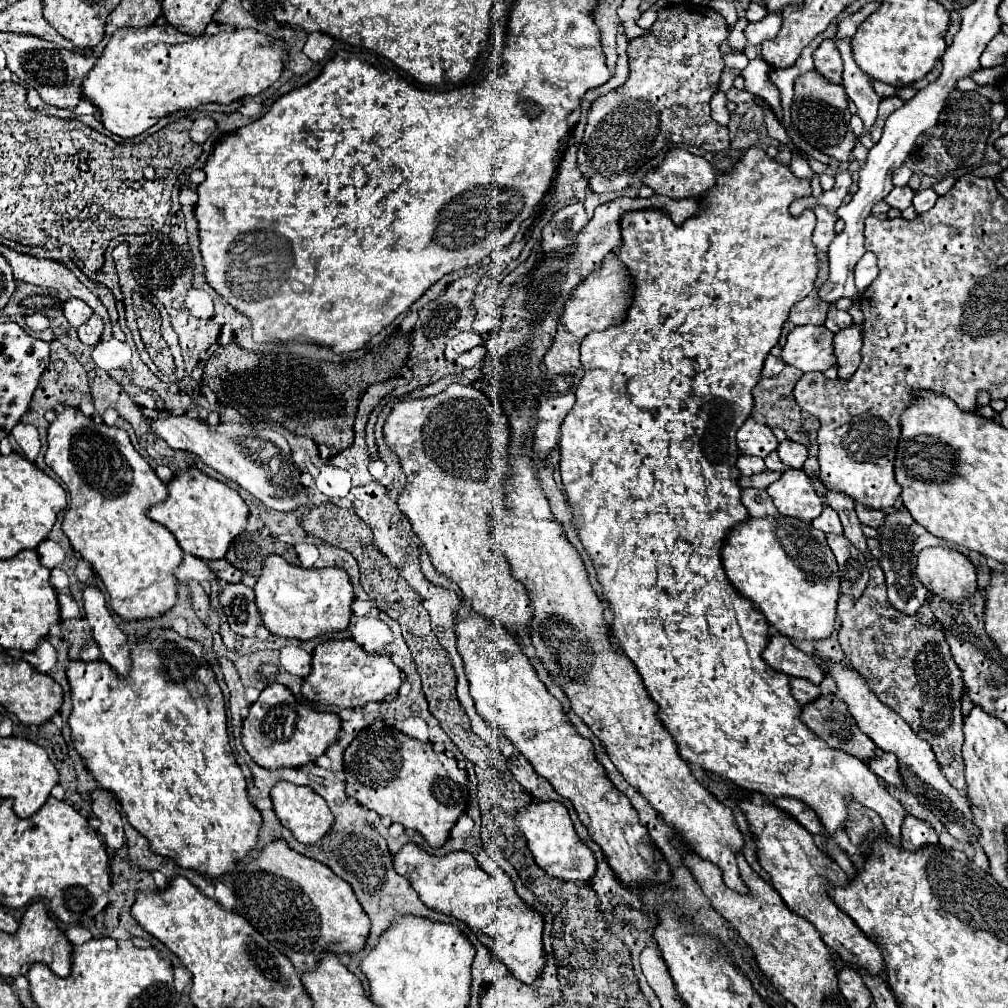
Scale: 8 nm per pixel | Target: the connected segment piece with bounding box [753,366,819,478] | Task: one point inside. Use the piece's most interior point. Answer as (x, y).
(774, 399)

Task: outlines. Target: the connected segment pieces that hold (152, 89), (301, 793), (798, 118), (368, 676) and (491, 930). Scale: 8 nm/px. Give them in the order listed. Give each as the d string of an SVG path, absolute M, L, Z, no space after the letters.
M171 24L119 28L85 76L81 94L97 106L101 124L111 134L131 140L173 112L195 110L207 102L231 104L243 96L263 92L281 76L285 52L285 44L257 30L189 36Z
M277 782L271 790L271 800L273 800L275 814L281 820L281 824L289 828L301 844L315 844L329 832L329 828L335 822L335 816L331 814L327 802L307 786L295 786L291 782Z
M817 70L805 72L795 80L795 94L791 104L791 122L799 130L801 138L813 148L835 160L849 160L855 146L855 136L849 126L851 112L847 108L847 94L841 84L825 80Z
M327 640L313 652L313 670L303 680L301 694L315 704L357 708L367 702L381 702L387 694L397 694L401 682L401 670L389 656L369 654L355 640Z
M405 844L395 854L393 868L411 882L413 890L427 908L469 924L475 936L491 950L493 958L503 962L517 980L531 984L541 976L545 968L543 916L519 898L511 878L505 872L493 878L479 868L477 860L469 852L431 856L415 844Z

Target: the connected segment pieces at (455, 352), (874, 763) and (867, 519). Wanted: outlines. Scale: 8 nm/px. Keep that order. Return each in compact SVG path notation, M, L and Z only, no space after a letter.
M459 332L455 338L449 340L449 344L445 348L445 358L449 362L455 362L459 354L463 354L463 352L467 352L467 350L479 346L479 344L483 344L479 334L475 334L475 332Z
M883 752L881 756L869 760L869 768L873 774L877 774L883 782L891 784L891 786L899 786L903 788L905 784L901 784L901 774L899 774L899 764L897 758L893 754Z
M857 504L855 510L857 510L857 516L859 516L859 522L861 522L861 524L867 524L867 526L871 526L871 528L881 528L881 524L885 522L885 514L883 514L883 512L869 510L869 508L861 506L861 504Z

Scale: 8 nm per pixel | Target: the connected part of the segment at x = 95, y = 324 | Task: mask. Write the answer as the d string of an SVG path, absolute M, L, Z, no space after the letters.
M93 314L85 324L81 324L81 328L77 332L79 332L79 340L83 344L95 346L103 334L103 320L97 314Z

